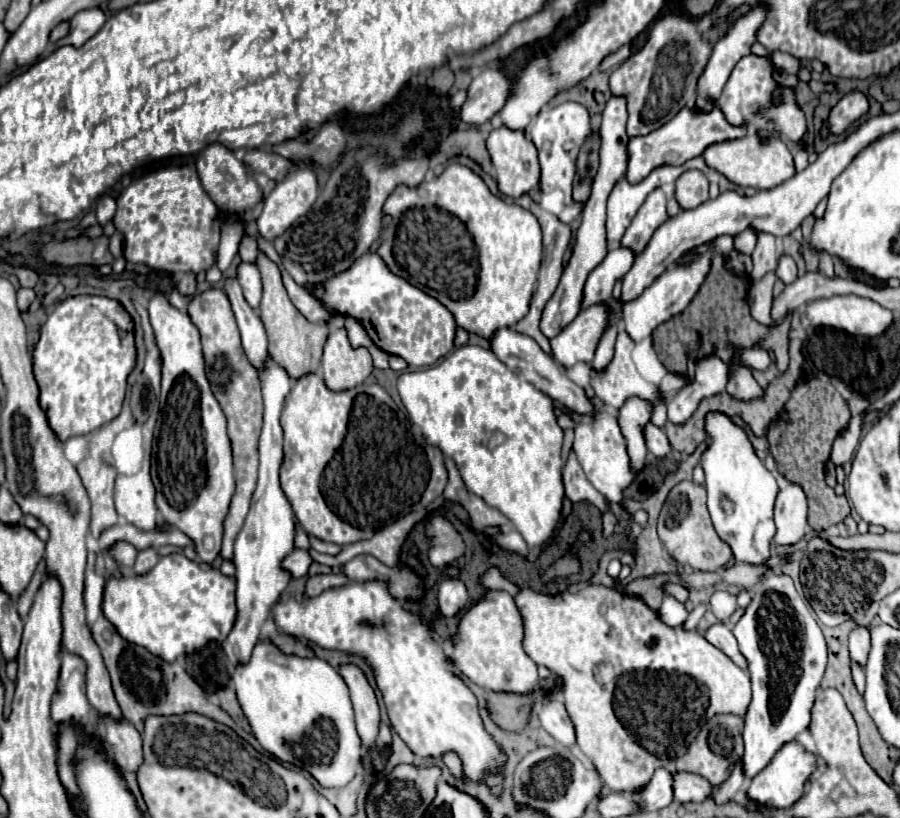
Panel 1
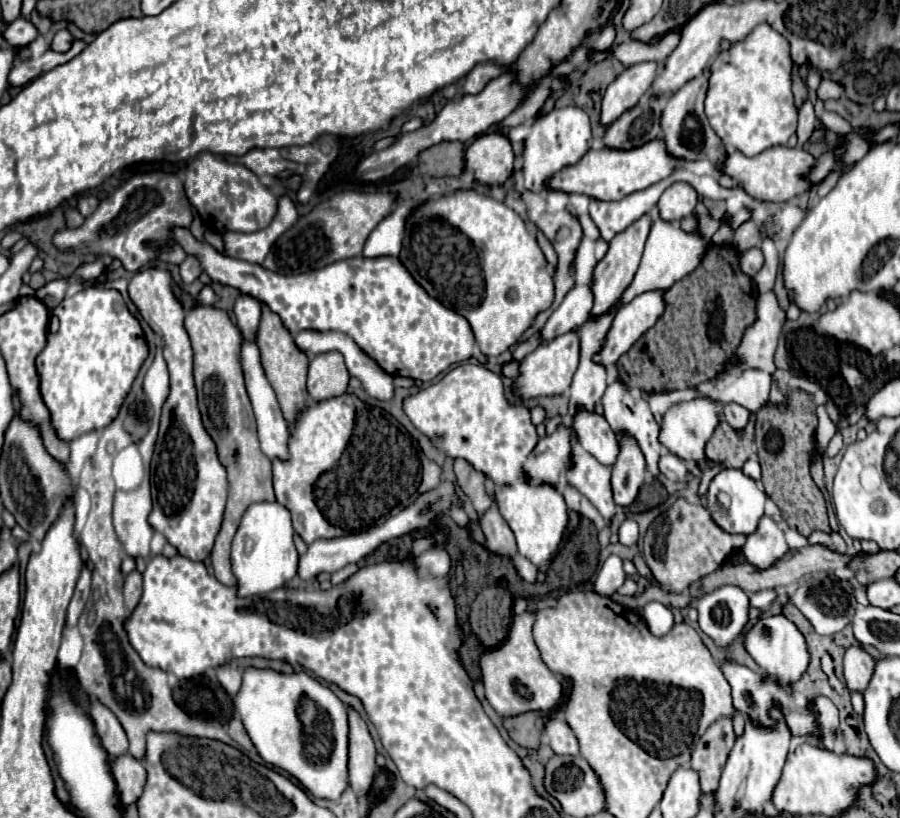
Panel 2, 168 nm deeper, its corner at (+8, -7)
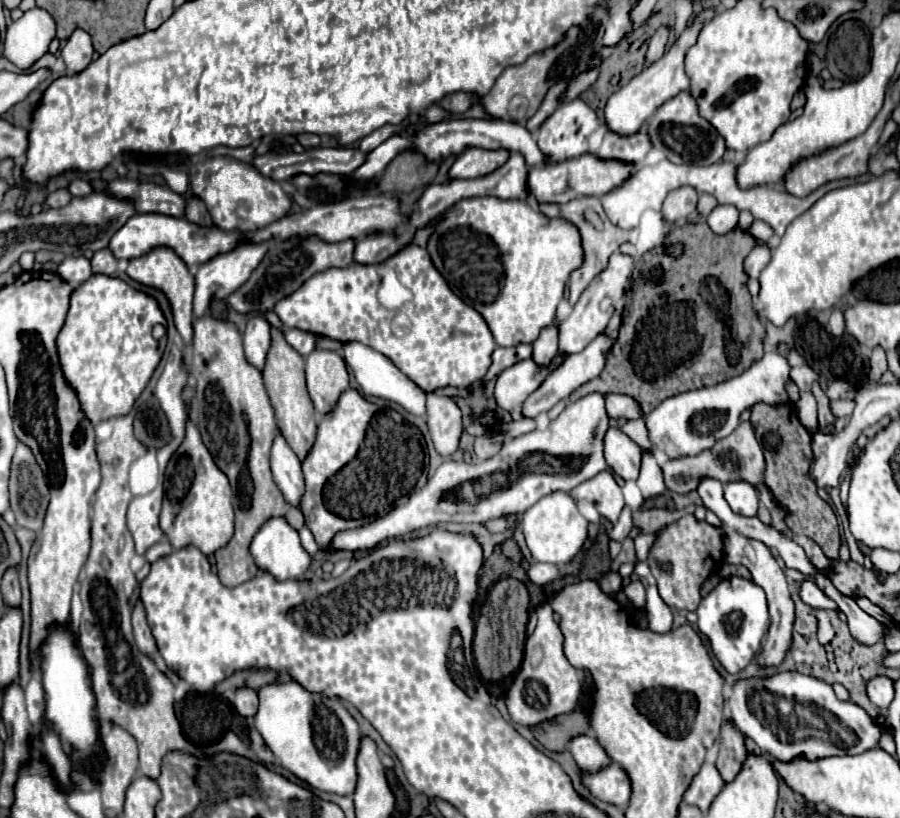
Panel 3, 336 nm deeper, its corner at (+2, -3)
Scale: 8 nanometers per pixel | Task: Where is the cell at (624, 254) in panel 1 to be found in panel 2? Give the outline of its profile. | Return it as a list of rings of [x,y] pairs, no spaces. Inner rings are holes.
[[[575,285],[563,299],[563,303],[551,313],[547,323],[539,329],[541,343],[549,343],[555,337],[583,325],[593,305],[593,293],[589,285]]]

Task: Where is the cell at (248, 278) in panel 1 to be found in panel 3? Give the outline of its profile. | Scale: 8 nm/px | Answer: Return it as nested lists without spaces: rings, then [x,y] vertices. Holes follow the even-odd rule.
[[[253,317],[247,323],[247,329],[243,333],[243,347],[245,347],[245,357],[251,365],[255,365],[257,369],[263,369],[265,363],[265,355],[269,351],[269,329],[271,325],[267,323],[267,319],[261,317]]]

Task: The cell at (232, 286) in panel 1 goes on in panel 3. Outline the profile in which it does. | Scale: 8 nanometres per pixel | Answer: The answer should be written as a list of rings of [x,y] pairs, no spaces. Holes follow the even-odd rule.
[[[277,431],[273,439],[273,447],[271,447],[271,471],[285,499],[289,499],[291,505],[297,505],[303,491],[301,461],[295,455],[295,451],[289,447],[289,443],[285,441],[281,431]]]

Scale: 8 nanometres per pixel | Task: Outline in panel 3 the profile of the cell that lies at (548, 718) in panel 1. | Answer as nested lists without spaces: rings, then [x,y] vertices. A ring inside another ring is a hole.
[[[591,733],[573,737],[569,741],[569,751],[573,759],[577,761],[577,765],[585,771],[599,771],[601,767],[611,763],[611,759],[605,755],[605,751],[601,749],[601,745],[595,741]]]

